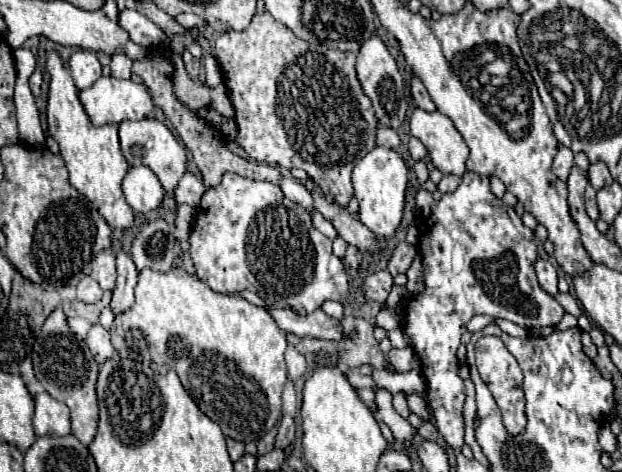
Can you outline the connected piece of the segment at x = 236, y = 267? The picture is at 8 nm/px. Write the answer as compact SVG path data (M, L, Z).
M226 173L222 183L210 187L202 197L192 225L188 251L196 267L196 275L218 293L238 293L248 289L260 295L270 307L286 307L304 313L316 311L324 301L344 301L348 295L346 271L342 261L332 253L332 241L318 233L310 221L310 213L302 205L286 199L280 187L274 183L252 181L234 173Z

